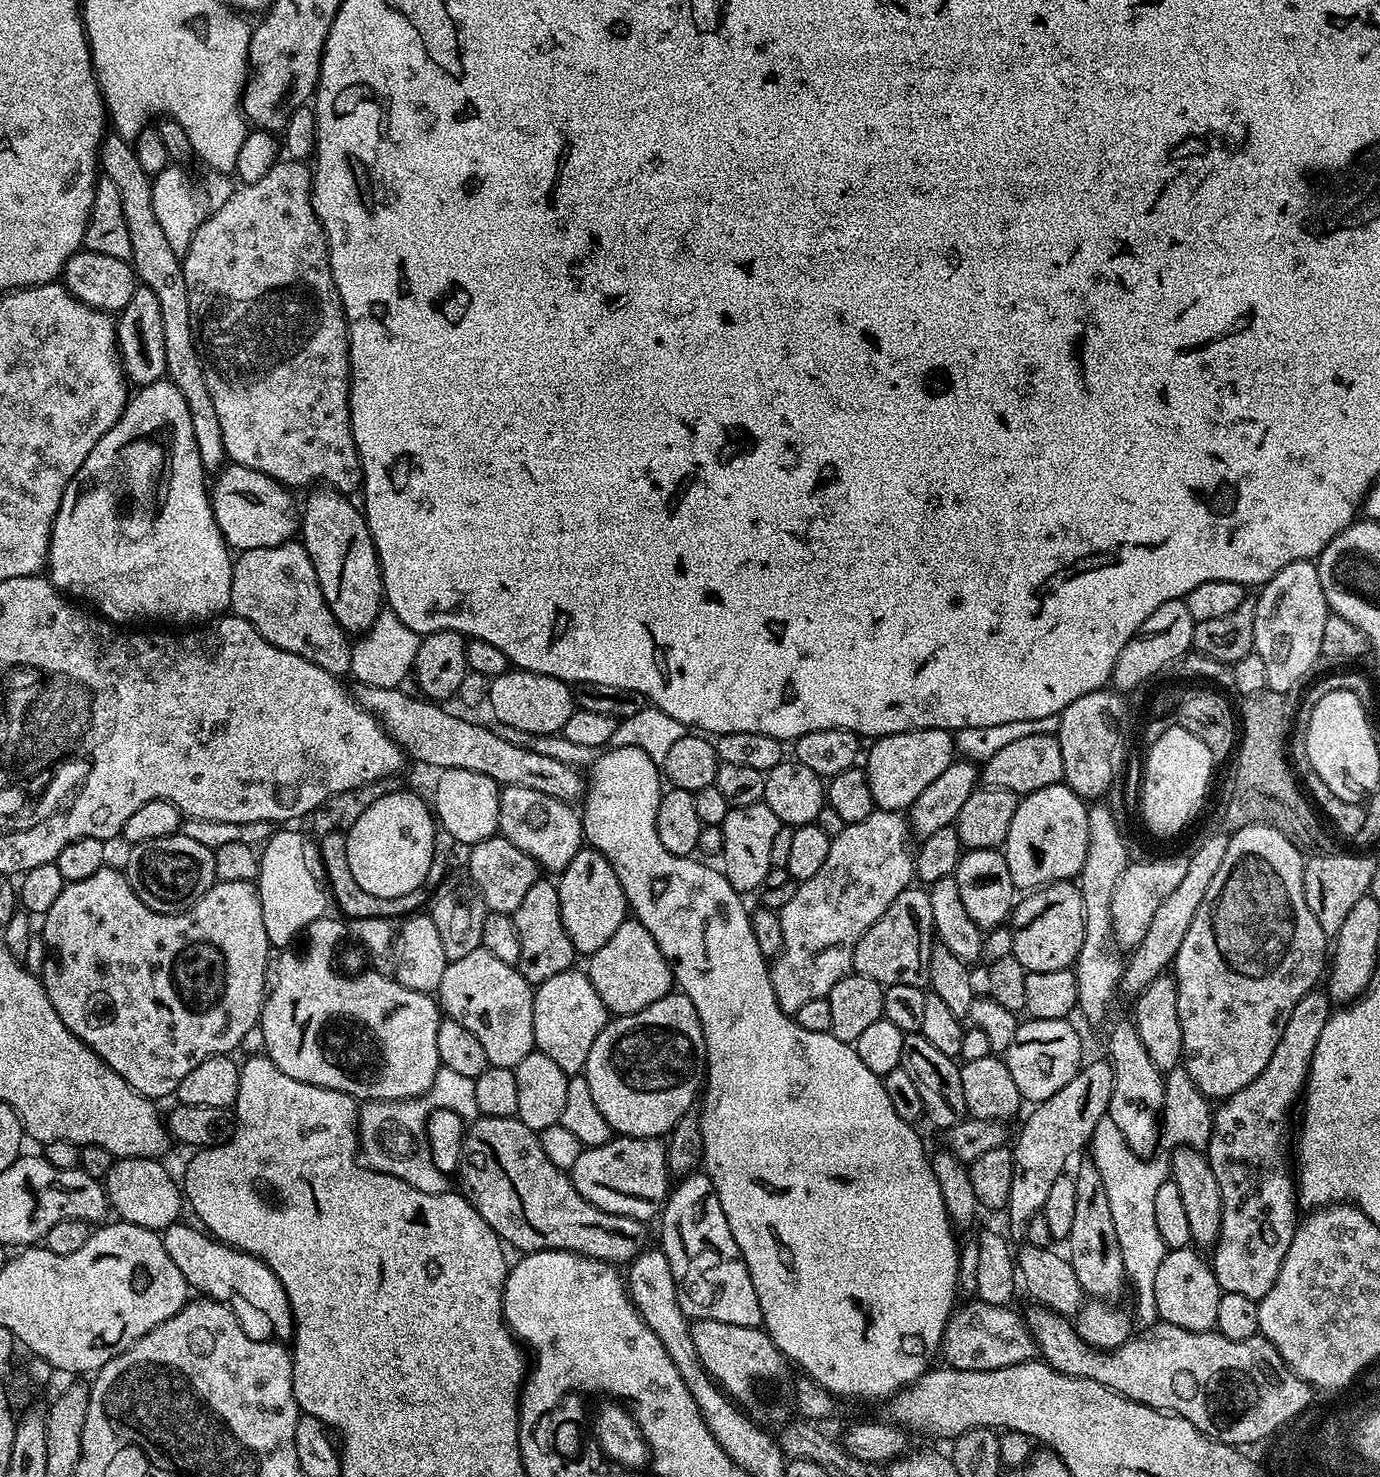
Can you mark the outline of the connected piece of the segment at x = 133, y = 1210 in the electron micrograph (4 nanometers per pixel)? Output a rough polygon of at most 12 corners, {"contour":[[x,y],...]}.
{"contour":[[120,1158],[102,1183],[126,1224],[181,1219],[182,1188],[159,1159]]}

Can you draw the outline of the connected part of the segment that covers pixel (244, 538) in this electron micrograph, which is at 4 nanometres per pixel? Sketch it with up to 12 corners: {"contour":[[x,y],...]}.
{"contour":[[229,463],[210,484],[229,549],[297,535],[298,504],[274,478]]}

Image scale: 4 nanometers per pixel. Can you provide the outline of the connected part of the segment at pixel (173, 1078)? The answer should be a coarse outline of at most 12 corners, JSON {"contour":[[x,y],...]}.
{"contour":[[111,866],[42,917],[58,1018],[143,1096],[257,1027],[260,889],[155,912]]}

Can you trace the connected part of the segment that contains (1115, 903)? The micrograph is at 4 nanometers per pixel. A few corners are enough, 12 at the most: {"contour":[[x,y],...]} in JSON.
{"contour":[[1183,855],[1129,863],[1114,898],[1121,949],[1146,938],[1154,913],[1182,883]]}

